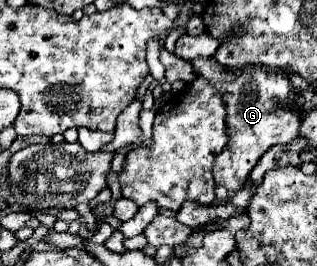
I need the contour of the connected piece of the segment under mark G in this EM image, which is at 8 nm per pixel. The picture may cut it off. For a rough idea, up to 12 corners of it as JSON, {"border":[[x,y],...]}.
{"border":[[192,61],[226,97],[230,141],[214,181],[240,191],[270,147],[298,137],[286,77]]}

